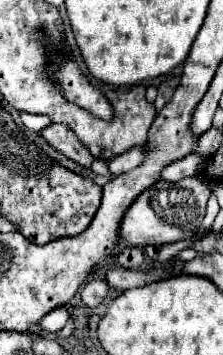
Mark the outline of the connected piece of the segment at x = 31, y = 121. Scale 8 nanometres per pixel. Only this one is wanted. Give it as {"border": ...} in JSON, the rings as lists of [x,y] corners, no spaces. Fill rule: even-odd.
{"border":[[[22,112],[20,118],[22,118],[24,126],[28,130],[34,130],[34,132],[40,132],[42,128],[46,128],[50,124],[50,118],[48,116],[38,116],[38,114],[26,114],[26,112]]]}

